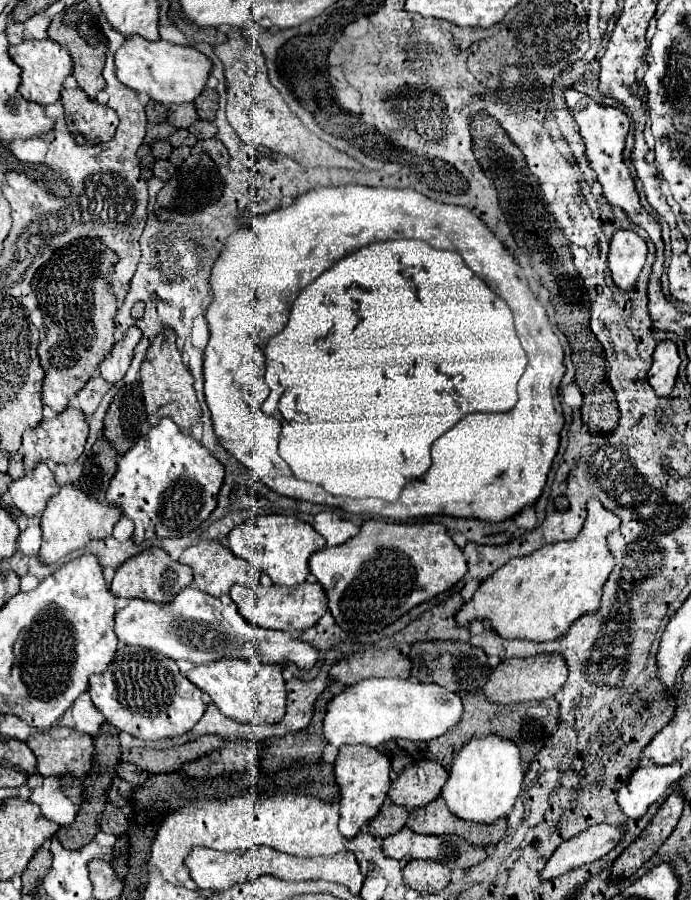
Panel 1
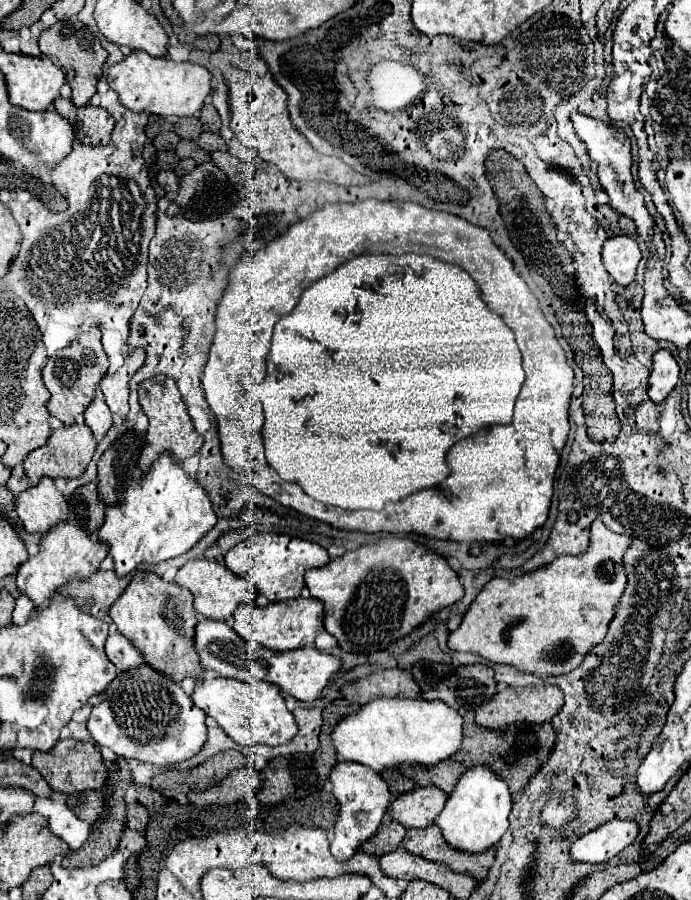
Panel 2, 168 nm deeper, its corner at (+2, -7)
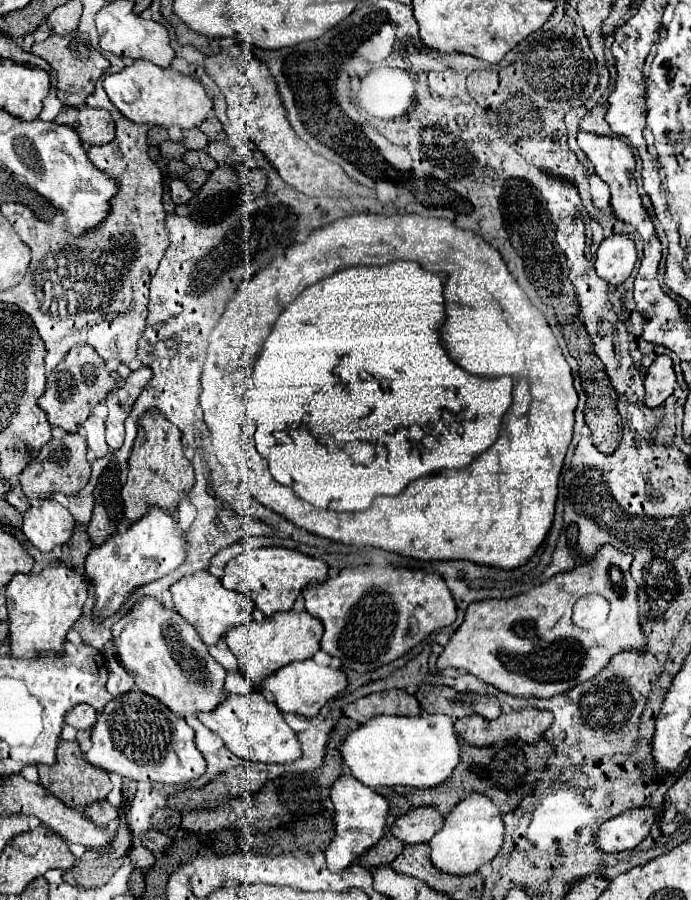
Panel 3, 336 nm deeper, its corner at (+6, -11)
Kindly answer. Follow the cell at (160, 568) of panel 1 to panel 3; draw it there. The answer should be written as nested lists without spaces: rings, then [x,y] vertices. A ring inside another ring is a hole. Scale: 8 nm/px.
[[[143,597],[131,609],[131,613],[127,613],[121,621],[113,625],[113,645],[117,659],[131,673],[137,689],[161,701],[165,707],[173,709],[173,713],[177,713],[181,719],[185,719],[187,715],[213,711],[227,697],[227,691],[223,687],[227,671],[209,655],[207,645],[201,641],[193,625],[189,625],[177,611],[165,609],[153,597]]]

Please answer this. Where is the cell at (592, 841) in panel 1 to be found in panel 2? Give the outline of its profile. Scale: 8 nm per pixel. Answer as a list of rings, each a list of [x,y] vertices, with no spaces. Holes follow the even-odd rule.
[[[613,819],[583,837],[579,837],[571,849],[571,861],[575,863],[603,863],[617,853],[621,853],[627,845],[635,841],[639,827],[635,821],[619,821]]]

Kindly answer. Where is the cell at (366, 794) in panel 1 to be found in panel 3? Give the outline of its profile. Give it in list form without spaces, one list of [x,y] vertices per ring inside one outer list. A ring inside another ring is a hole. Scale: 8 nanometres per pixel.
[[[345,771],[331,787],[331,801],[335,805],[335,839],[325,851],[327,857],[327,869],[331,873],[343,873],[357,857],[367,853],[381,837],[383,837],[383,827],[389,811],[389,803],[357,781],[349,771]]]

